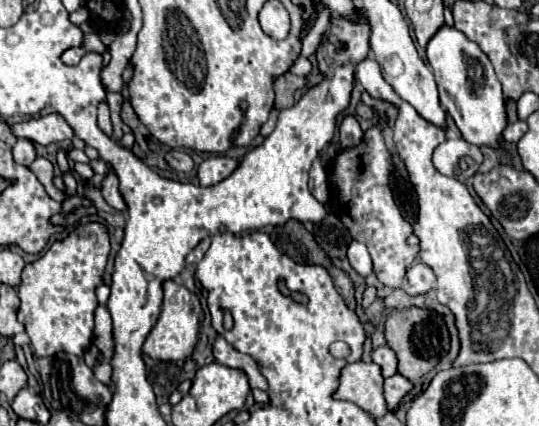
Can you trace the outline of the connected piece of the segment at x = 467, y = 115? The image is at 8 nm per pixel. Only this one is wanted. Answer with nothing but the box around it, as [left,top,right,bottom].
[426,25,508,149]

